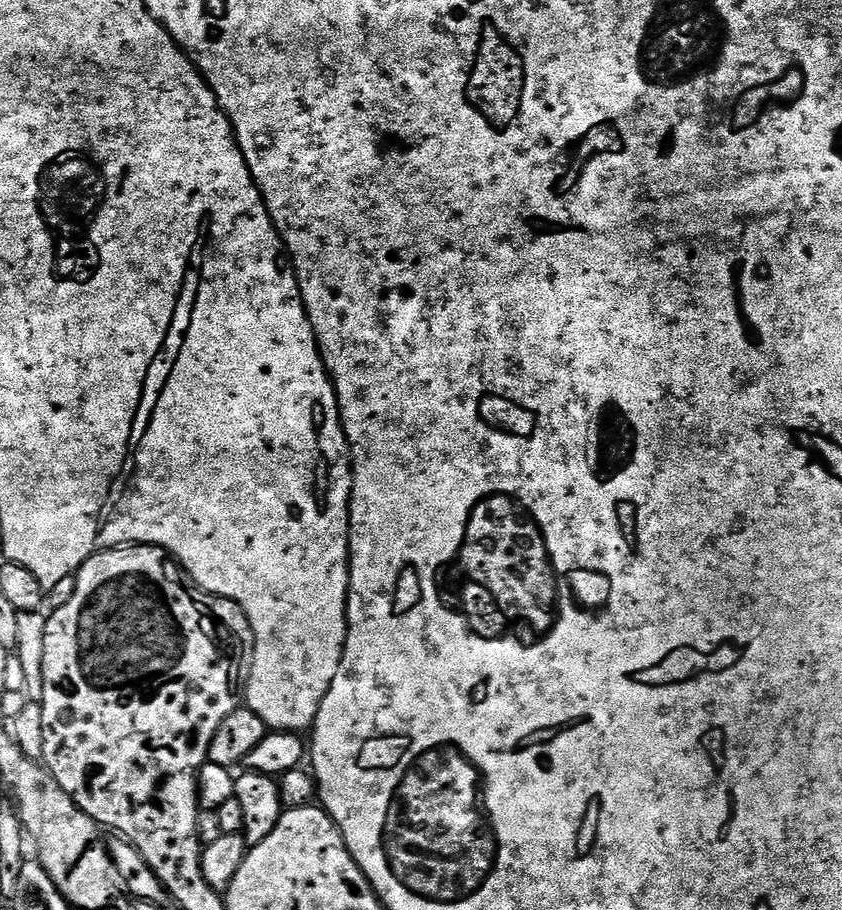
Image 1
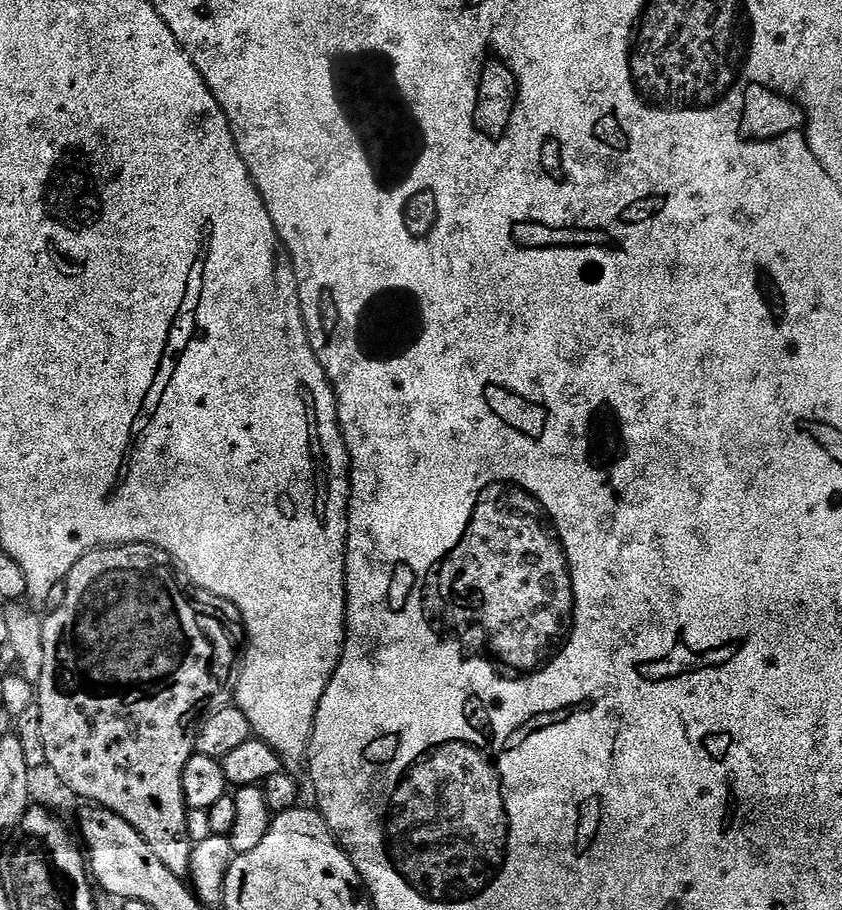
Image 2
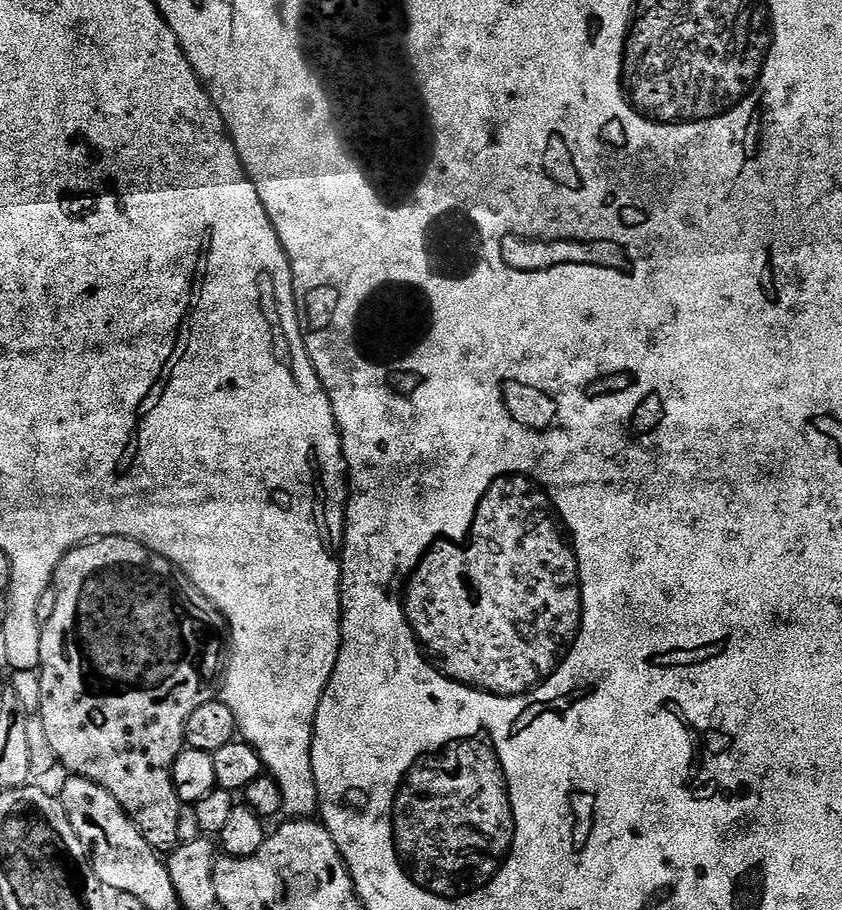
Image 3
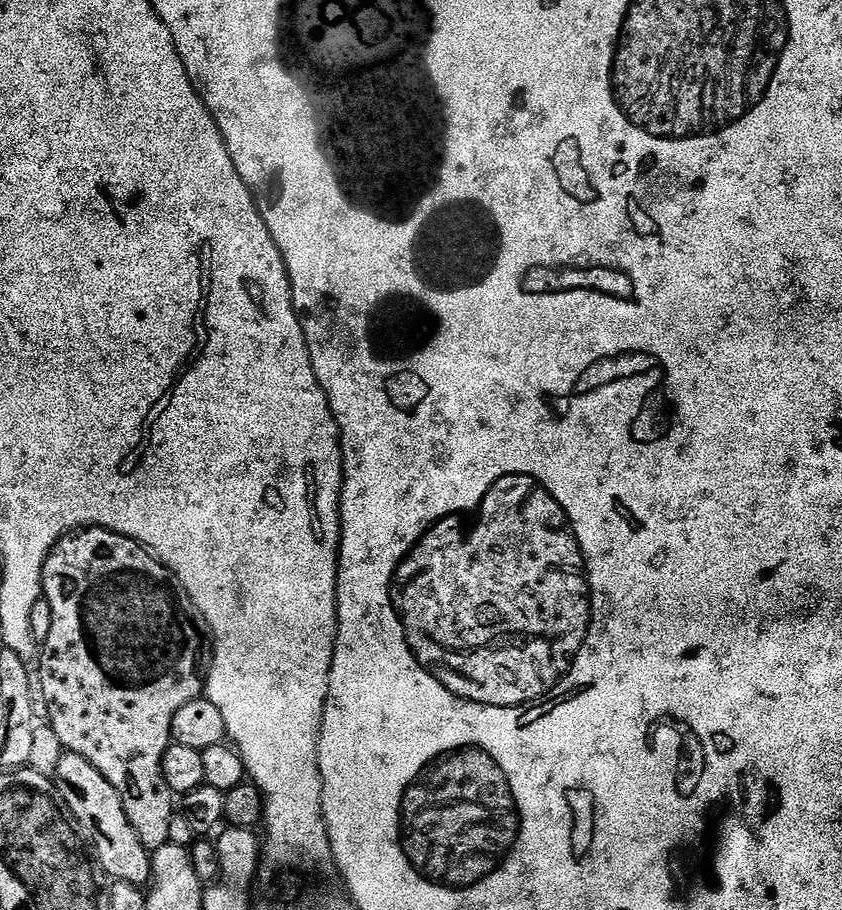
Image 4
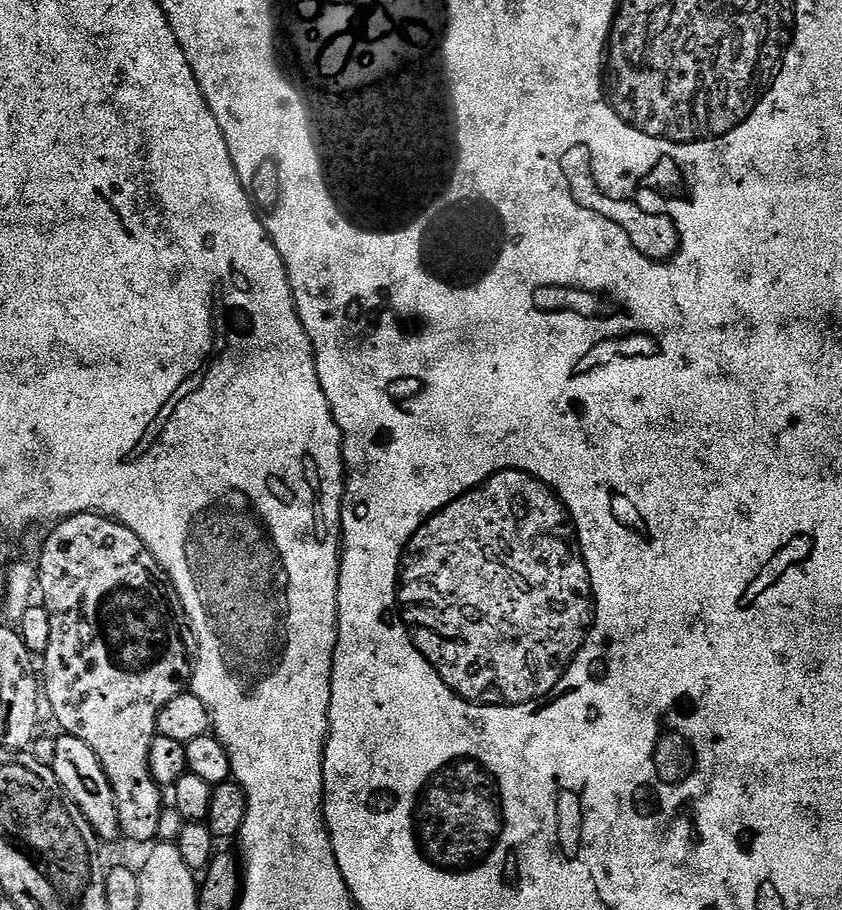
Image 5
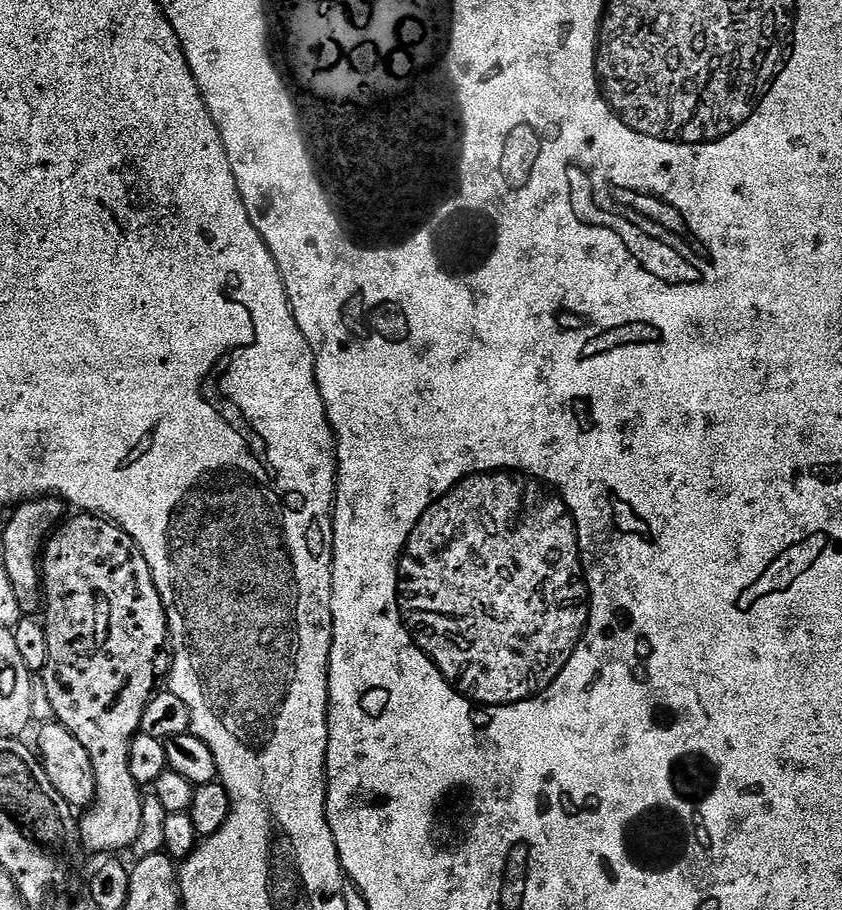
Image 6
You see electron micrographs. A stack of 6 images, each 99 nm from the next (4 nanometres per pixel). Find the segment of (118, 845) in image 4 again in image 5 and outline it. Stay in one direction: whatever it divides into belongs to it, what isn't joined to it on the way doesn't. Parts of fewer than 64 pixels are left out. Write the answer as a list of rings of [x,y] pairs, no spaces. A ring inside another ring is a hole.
[[[67,734],[55,737],[54,758],[50,765],[52,773],[58,778],[64,795],[75,804],[76,809],[86,818],[97,837],[112,840],[121,835],[118,812],[116,810],[116,796],[112,793],[110,782],[102,770],[102,762],[98,762],[98,754],[82,742],[82,738],[74,738]]]

